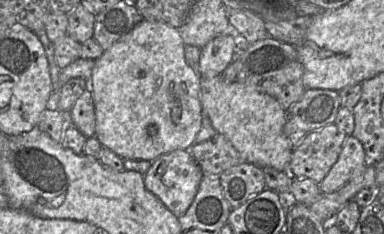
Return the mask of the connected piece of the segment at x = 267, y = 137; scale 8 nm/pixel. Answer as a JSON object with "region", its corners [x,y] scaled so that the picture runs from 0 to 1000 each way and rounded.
{"region":[[[573,325],[523,329],[521,440],[560,560],[604,611],[630,692],[750,731],[763,624],[740,577],[737,547],[753,491],[714,415],[622,346],[589,355]]]}

